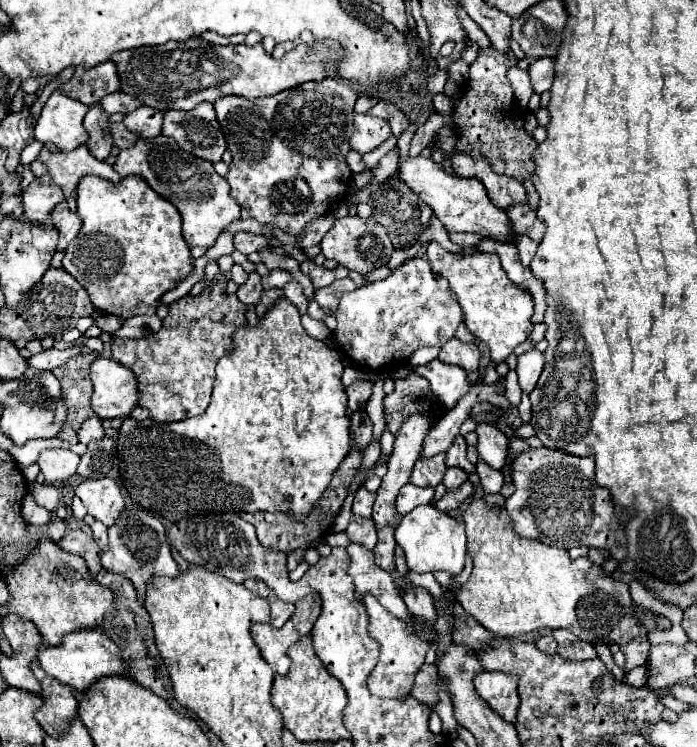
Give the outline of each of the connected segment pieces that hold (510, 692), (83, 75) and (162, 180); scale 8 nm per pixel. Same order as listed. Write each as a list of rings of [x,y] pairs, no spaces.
[[[483,671],[475,677],[475,689],[487,705],[499,713],[507,723],[515,723],[519,693],[517,693],[517,675],[503,671]]]
[[[99,63],[99,67],[91,67],[91,71],[83,71],[83,67],[77,67],[73,79],[63,83],[61,91],[85,105],[99,103],[101,97],[105,97],[107,93],[119,91],[115,63]]]
[[[159,135],[147,141],[139,139],[133,147],[119,153],[113,167],[121,177],[143,177],[149,187],[153,187],[161,197],[179,209],[183,217],[183,237],[189,247],[213,247],[215,239],[241,217],[241,207],[231,197],[227,179],[217,175],[209,161],[185,153],[171,137]]]

